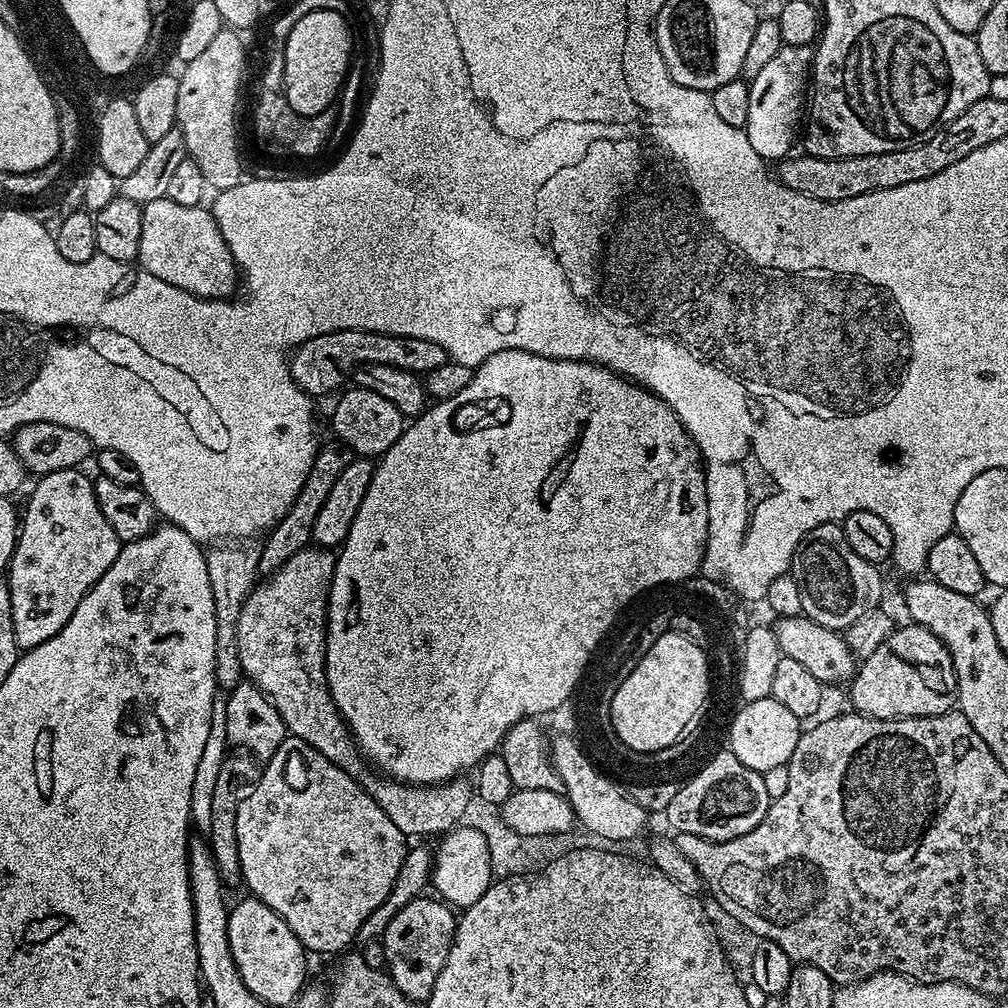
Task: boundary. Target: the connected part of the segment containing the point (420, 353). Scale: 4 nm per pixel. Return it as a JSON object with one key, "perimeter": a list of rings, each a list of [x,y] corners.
{"perimeter":[[[338,330],[330,334],[322,334],[318,338],[310,338],[302,342],[290,353],[290,367],[294,382],[307,396],[313,398],[328,396],[331,392],[339,393],[362,364],[398,366],[402,370],[427,374],[447,363],[449,363],[448,352],[434,342],[366,330]]]}

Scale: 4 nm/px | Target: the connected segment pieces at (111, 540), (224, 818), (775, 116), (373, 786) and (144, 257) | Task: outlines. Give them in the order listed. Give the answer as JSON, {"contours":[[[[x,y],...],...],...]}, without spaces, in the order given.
{"contours":[[[[67,468],[66,470],[47,472],[35,482],[37,484],[33,486],[32,493],[28,496],[28,505],[22,508],[20,534],[16,537],[16,549],[12,555],[12,561],[8,563],[6,569],[6,575],[8,575],[6,583],[10,590],[10,607],[14,610],[14,638],[22,650],[38,646],[42,642],[46,642],[46,638],[54,638],[54,634],[58,634],[58,630],[62,630],[62,626],[66,626],[66,622],[70,622],[70,614],[74,614],[74,610],[78,610],[78,602],[82,602],[82,598],[86,598],[86,594],[96,585],[98,578],[102,578],[102,574],[106,574],[106,570],[110,570],[110,566],[118,558],[122,547],[122,541],[114,534],[114,530],[110,530],[110,522],[106,522],[106,514],[102,514],[102,510],[98,506],[96,486],[91,475],[88,477],[80,468]]],[[[236,750],[225,756],[222,762],[222,774],[218,774],[218,783],[214,785],[214,799],[210,809],[210,826],[206,830],[208,847],[212,850],[212,857],[216,869],[225,885],[239,885],[240,863],[238,862],[238,806],[254,794],[254,786],[260,780],[262,768],[256,757],[249,756],[247,751]]],[[[782,46],[762,71],[748,85],[750,90],[750,118],[748,119],[747,133],[750,138],[750,146],[758,150],[758,154],[766,162],[779,162],[793,151],[792,143],[797,143],[802,132],[802,113],[806,108],[806,93],[810,88],[810,69],[814,59],[811,47],[789,48]]],[[[383,775],[363,777],[362,787],[364,787],[386,810],[386,818],[402,830],[405,838],[412,836],[433,836],[439,837],[441,834],[451,832],[453,828],[460,824],[462,810],[466,807],[466,802],[470,801],[474,795],[474,788],[468,784],[464,778],[448,780],[445,784],[406,784],[399,780],[385,778]]],[[[165,198],[143,205],[143,210],[139,267],[204,300],[227,300],[233,295],[236,284],[238,288],[238,269],[207,207],[178,206],[178,202]]]]}

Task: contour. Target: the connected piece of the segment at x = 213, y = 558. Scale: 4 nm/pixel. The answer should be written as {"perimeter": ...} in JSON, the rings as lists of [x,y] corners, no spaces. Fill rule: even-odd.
{"perimeter":[[[255,539],[243,542],[220,542],[207,549],[206,570],[210,574],[210,590],[214,590],[216,619],[216,686],[221,693],[232,692],[242,682],[244,671],[238,659],[238,614],[242,614],[245,598],[252,592],[260,570],[261,545]]]}

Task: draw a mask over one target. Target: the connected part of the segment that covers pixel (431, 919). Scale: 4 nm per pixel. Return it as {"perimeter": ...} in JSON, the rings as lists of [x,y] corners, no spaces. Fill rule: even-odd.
{"perimeter":[[[421,894],[398,910],[382,937],[389,978],[408,1000],[417,1002],[427,1002],[434,982],[438,982],[438,974],[442,974],[442,966],[446,966],[458,919],[457,913],[443,900],[429,896]]]}

